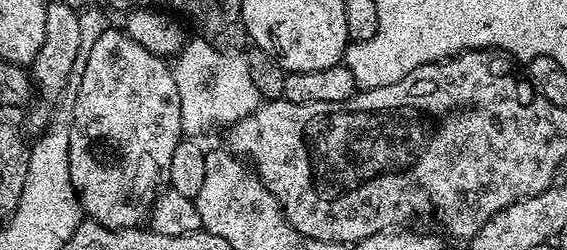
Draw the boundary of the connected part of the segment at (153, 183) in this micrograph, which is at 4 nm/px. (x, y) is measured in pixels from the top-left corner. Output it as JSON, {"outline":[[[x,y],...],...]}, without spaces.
{"outline":[[[111,27],[91,47],[83,83],[79,83],[74,97],[77,98],[71,104],[69,174],[82,210],[109,229],[144,226],[150,220],[159,190],[168,182],[171,155],[183,140],[179,87],[175,87],[172,68],[166,58],[140,45],[128,32],[120,33],[117,27]]]}

